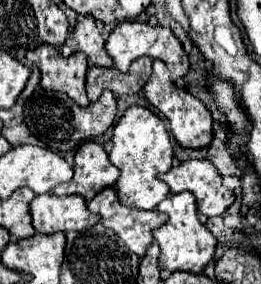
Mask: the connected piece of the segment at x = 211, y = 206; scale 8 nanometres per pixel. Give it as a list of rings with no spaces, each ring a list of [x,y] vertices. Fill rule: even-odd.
[[[186,160],[160,176],[172,194],[192,192],[198,212],[204,216],[220,216],[234,202],[234,194],[222,184],[220,172],[208,160]]]

